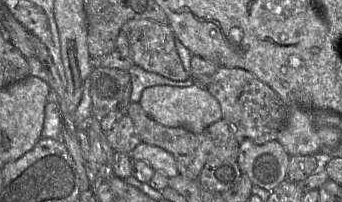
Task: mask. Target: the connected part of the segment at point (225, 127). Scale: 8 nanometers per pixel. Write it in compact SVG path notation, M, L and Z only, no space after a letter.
M131 102L125 113L131 117L141 142L161 147L170 152L175 158L179 175L185 176L190 180L197 180L209 159L237 160L240 142L235 136L232 125L225 119L212 123L201 133L193 133L182 127L161 125L149 117L138 102Z

